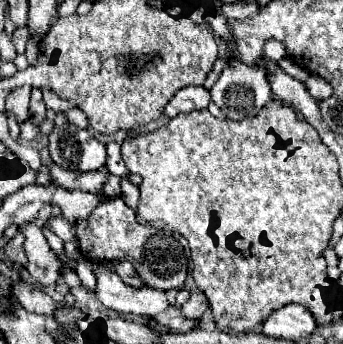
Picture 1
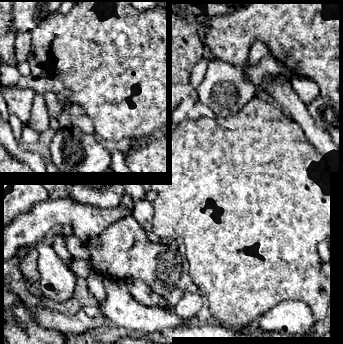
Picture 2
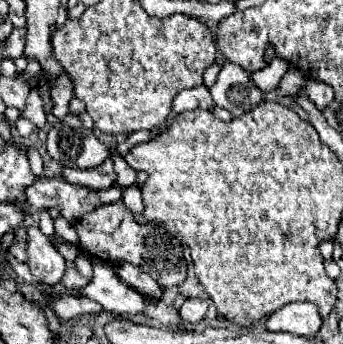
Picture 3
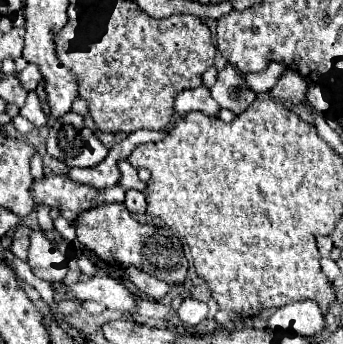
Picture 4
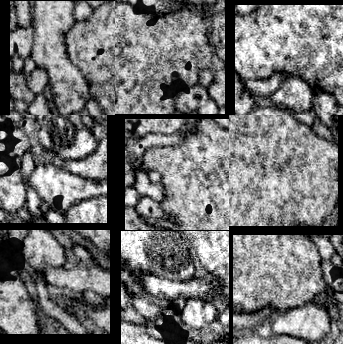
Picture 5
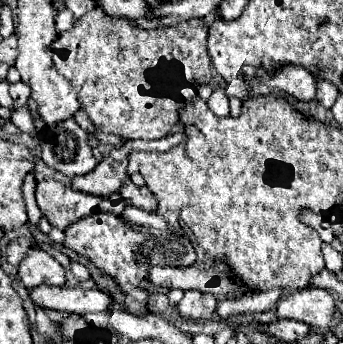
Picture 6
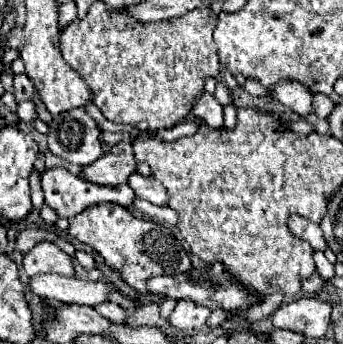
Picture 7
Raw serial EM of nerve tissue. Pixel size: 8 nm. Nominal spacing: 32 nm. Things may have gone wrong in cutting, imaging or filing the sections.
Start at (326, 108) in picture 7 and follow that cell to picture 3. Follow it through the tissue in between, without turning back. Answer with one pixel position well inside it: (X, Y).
(319, 93)

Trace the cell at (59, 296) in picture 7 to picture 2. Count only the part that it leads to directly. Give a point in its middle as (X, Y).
(121, 307)

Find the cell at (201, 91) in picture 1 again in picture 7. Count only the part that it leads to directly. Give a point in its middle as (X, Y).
(209, 110)

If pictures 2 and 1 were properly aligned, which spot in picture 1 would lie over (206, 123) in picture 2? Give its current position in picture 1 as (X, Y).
(202, 115)

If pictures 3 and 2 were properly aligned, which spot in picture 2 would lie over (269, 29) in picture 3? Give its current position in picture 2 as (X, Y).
(255, 27)

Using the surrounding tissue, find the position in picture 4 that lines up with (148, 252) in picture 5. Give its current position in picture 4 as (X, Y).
(142, 251)

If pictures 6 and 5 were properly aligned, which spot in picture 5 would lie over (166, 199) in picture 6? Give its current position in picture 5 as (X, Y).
(182, 193)

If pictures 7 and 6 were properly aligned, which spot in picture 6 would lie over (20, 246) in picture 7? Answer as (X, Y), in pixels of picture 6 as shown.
(14, 256)

